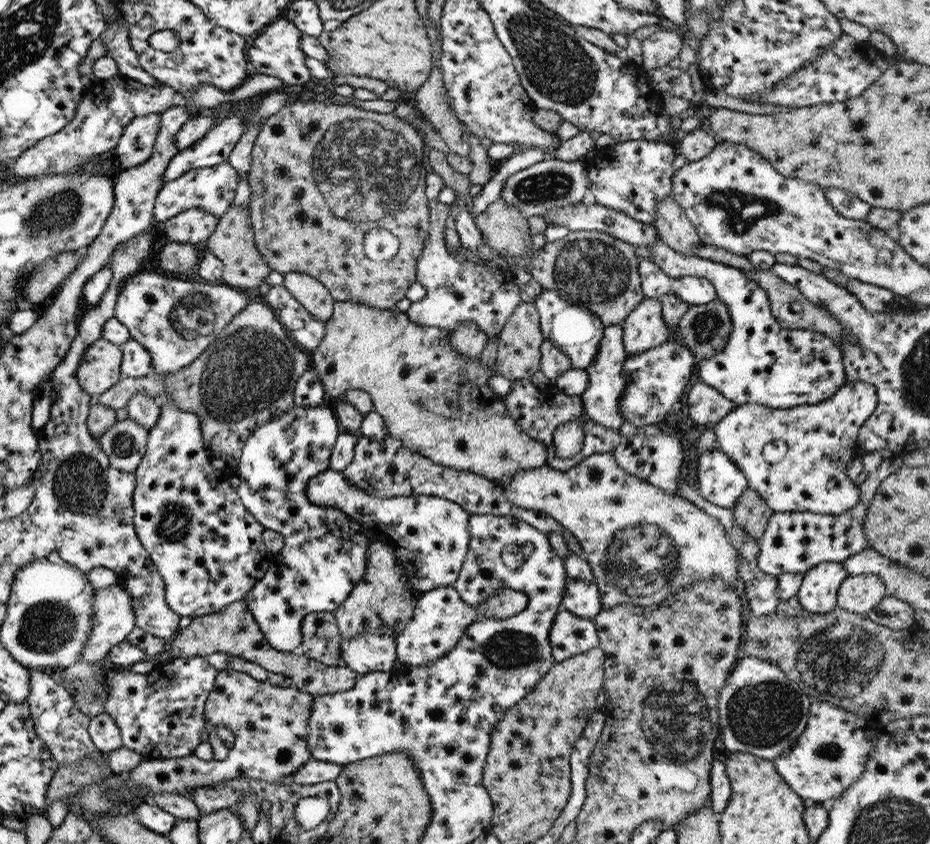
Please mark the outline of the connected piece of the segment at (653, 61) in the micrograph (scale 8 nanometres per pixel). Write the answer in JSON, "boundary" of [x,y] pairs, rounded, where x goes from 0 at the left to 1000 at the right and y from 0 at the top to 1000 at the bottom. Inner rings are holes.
{"boundary":[[[714,33],[690,49],[691,85],[708,82],[723,73],[731,65],[733,45],[725,38],[717,38]]]}

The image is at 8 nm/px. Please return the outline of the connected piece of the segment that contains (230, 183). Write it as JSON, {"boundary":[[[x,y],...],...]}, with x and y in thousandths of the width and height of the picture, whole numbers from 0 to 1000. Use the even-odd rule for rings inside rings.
{"boundary":[[[245,191],[232,194],[232,197],[206,199],[189,213],[178,216],[174,220],[168,231],[163,254],[170,263],[176,263],[196,250],[213,245],[229,254],[232,258],[238,258],[252,237],[252,227],[254,227],[257,212],[256,203]]]}

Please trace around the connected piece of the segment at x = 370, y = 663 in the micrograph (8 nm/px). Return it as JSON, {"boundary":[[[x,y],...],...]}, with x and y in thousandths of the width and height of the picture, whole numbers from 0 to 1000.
{"boundary":[[[422,745],[391,748],[367,763],[367,782],[387,800],[398,795],[417,796],[427,793],[427,773]]]}

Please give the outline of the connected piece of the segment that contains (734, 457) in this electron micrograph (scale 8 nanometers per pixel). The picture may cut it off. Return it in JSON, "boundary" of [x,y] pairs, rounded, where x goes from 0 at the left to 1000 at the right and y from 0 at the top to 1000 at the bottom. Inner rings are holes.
{"boundary":[[[914,451],[887,475],[835,485],[811,477],[790,480],[783,491],[765,505],[771,517],[772,531],[800,560],[809,578],[834,607],[873,607],[875,609],[906,609],[923,597],[925,583],[920,572],[910,563],[912,547],[923,536],[925,506],[940,488],[943,462],[939,455]]]}

